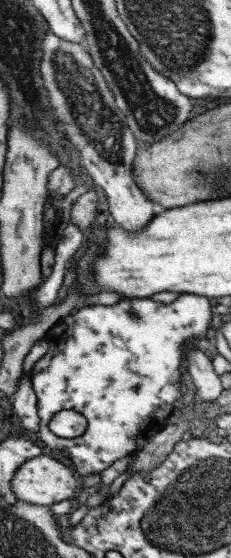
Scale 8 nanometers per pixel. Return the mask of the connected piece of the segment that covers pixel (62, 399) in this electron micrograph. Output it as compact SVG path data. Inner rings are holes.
M181 293L179 297L171 303L164 304L159 303L154 299L145 297L145 299L129 299L122 297L119 302L114 305L94 305L94 306L83 306L79 308L77 312L63 316L53 328L47 331L43 338L46 338L49 343L49 349L45 355L43 355L32 367L31 371L31 383L35 391L37 398L37 413L39 416L39 431L38 441L41 443L41 447L45 448L46 451L57 451L57 454L65 453L65 457L71 461L73 465L73 471L81 477L81 479L88 477L91 474L101 474L105 469L113 466L113 463L120 461L128 456L133 456L140 450L143 450L151 441L154 435L163 431L165 426L168 425L167 421L177 406L181 405L181 369L179 366L183 363L185 357L185 351L197 343L199 339L203 339L205 334L208 332L209 323L211 322L213 313L211 313L211 304L209 298L201 295L195 295L191 293ZM61 409L71 409L71 411L77 411L81 413L85 419L87 419L87 428L85 432L75 439L61 439L55 435L49 429L48 425L53 416Z

